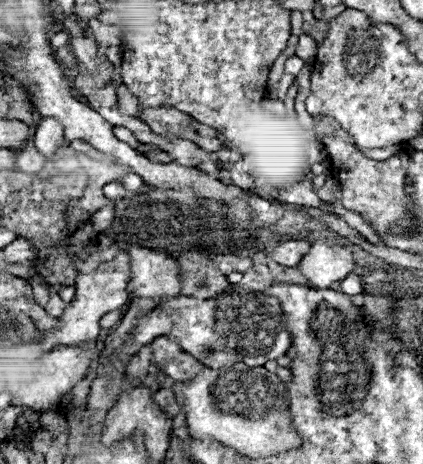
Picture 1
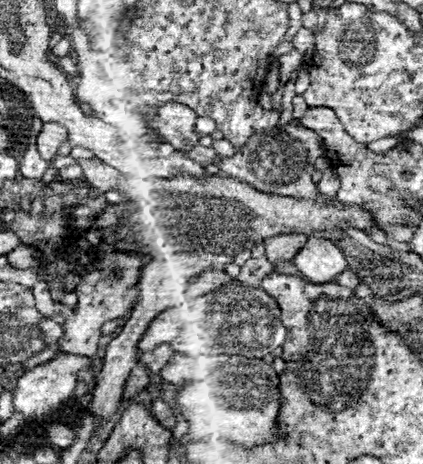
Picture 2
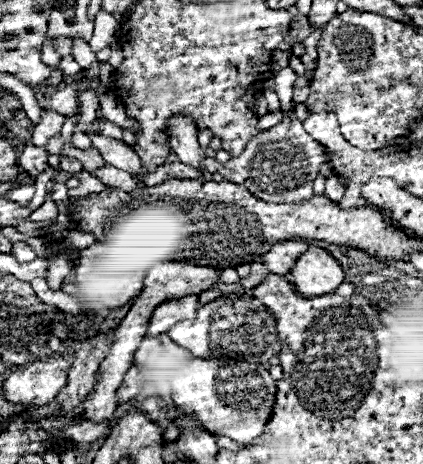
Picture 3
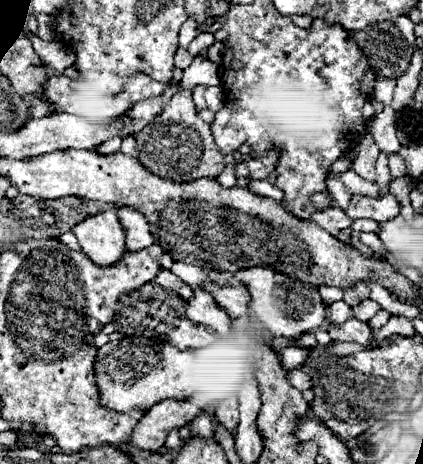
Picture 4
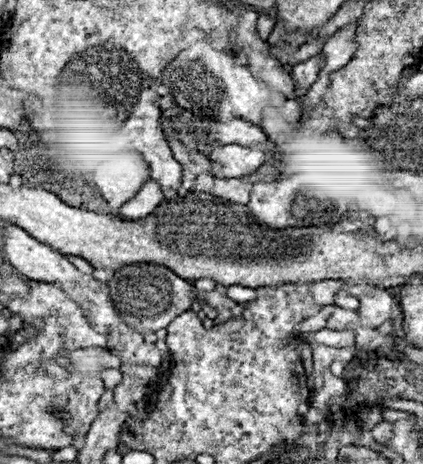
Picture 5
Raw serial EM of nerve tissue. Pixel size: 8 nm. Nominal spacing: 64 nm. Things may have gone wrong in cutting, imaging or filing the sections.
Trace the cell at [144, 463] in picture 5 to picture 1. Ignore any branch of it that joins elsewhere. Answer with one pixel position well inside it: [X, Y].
[298, 0]

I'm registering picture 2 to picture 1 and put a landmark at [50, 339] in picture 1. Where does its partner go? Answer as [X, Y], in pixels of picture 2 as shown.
[51, 346]

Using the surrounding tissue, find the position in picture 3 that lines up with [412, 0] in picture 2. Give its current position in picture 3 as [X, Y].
[413, 7]

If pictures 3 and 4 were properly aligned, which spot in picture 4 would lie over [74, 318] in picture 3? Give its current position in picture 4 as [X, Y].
[305, 364]

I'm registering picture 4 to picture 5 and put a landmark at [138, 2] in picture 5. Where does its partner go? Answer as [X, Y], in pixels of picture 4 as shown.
[47, 409]

